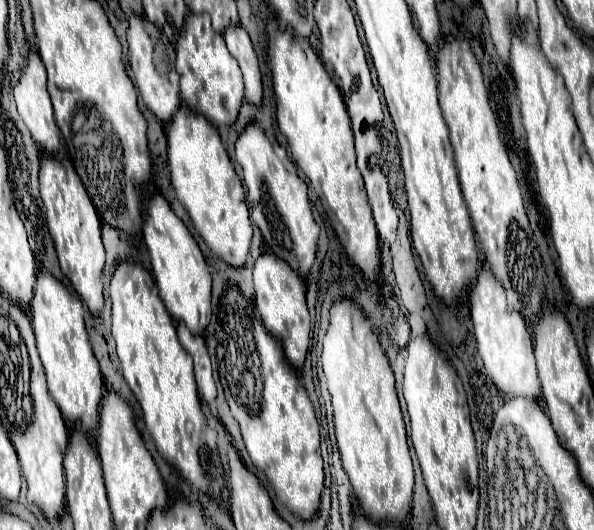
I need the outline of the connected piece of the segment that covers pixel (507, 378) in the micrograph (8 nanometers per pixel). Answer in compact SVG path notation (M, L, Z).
M486 264L482 266L474 286L470 288L470 308L472 308L474 336L478 342L480 356L484 360L486 374L494 380L502 396L504 398L512 398L512 396L538 398L540 382L538 382L538 370L534 360L532 336L526 328L526 320L520 314L520 310L508 308L504 286L500 286L498 278L492 274L492 270L488 270Z

